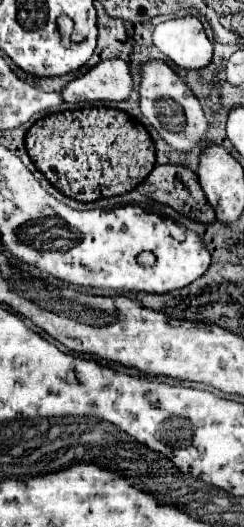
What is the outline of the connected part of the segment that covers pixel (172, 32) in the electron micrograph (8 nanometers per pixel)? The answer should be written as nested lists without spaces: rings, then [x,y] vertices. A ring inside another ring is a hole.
[[[183,16],[155,26],[153,44],[179,68],[199,70],[211,62],[213,46],[197,16]]]

